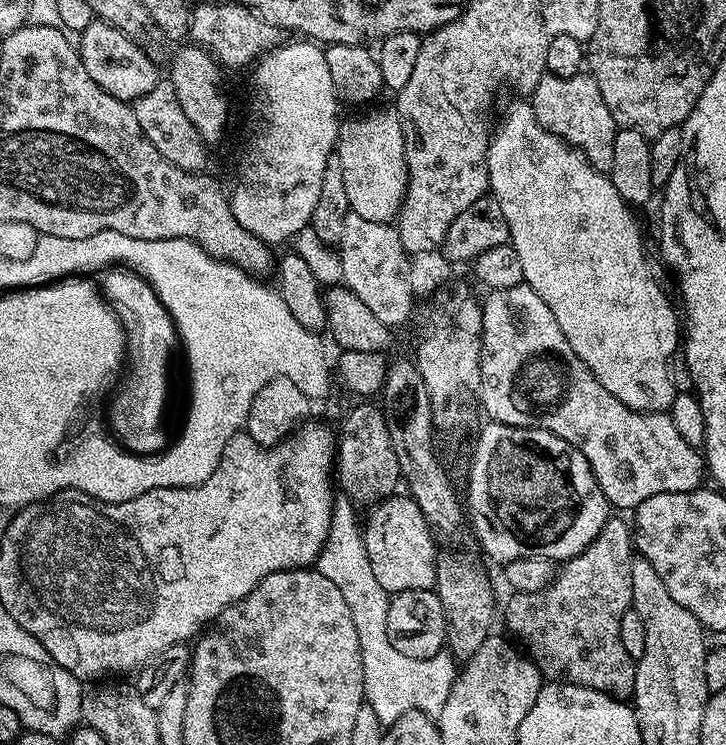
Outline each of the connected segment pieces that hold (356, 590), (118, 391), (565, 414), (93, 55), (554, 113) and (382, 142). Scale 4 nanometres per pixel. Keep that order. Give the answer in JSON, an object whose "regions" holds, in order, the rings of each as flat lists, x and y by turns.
{"regions":[[[339,490,333,493,330,531,320,551,316,570,341,591,350,608,350,618,357,629,359,653,362,654,365,703,376,712,384,726,410,712,426,713,432,719,439,719,458,675,458,662,447,650,418,659,409,658,394,648,386,634,390,594,379,585,370,567,360,517,356,512,357,507,347,494]],[[112,268,98,270,96,294,104,306,112,308,112,318,122,316,124,336,130,336,132,368,108,384,108,432,141,455,161,452,170,440,166,426,172,400,172,362,178,352,178,333,172,316,138,272,120,272]],[[522,283,506,290,494,289,489,291,486,296,488,297,483,297,482,300,484,313,482,314,482,354,480,355,478,404,483,415,484,412,488,415,489,421,497,424,509,424,515,428,544,428,548,432,558,434,558,438,570,442,570,446,577,448,586,458,586,462,590,464,590,470,594,474,602,494,608,499,609,505,613,509,635,510,639,504,646,502,646,498,650,498,654,494,695,492,703,485,700,483,706,480,706,465,701,449,695,448,686,442,681,434,678,434,678,429,674,426,668,412,631,412,622,402,618,402,618,398,614,398,614,394,610,394,610,390,606,390,606,386,602,386,602,382,598,382,594,378,594,374,585,366,582,358,578,358,578,354,574,354,570,342,566,342,566,334,562,334,562,326,558,326,554,314,550,314,550,306,546,306,546,302,542,302,542,298,538,298,538,294,531,286]],[[93,19,92,24,80,33,78,51,82,66,86,66,86,74,90,74,90,78,94,78,106,94,125,102,142,98,142,94,150,94,150,90,154,90,154,86,162,80,155,62,136,44,139,43,133,37,104,20]],[[545,74,532,92,530,103,538,122,559,140,565,140,570,147,576,148,598,172,611,173,614,162,614,138,617,134,616,123,602,102,598,82,590,74,558,78]],[[392,110,368,112,365,116,345,119,341,123,338,155,342,162,342,182,346,182,346,198,350,198,351,212,379,224,392,224,400,215,408,185,405,143,406,125]]]}

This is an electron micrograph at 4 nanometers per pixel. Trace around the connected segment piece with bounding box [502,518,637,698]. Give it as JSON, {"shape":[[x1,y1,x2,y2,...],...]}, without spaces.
{"shape":[[609,518,586,550,563,561,554,579,542,590,512,592,509,595,508,605,502,608,502,620,504,616,509,630,513,632,511,635,521,645,528,644,531,659,536,661,536,667,545,677,566,684,581,684,617,698,631,697,637,661,626,654,622,638,618,638,618,622,622,622,622,614,630,611,632,606,630,566,633,559,634,532,629,521,627,524,624,520]]}

